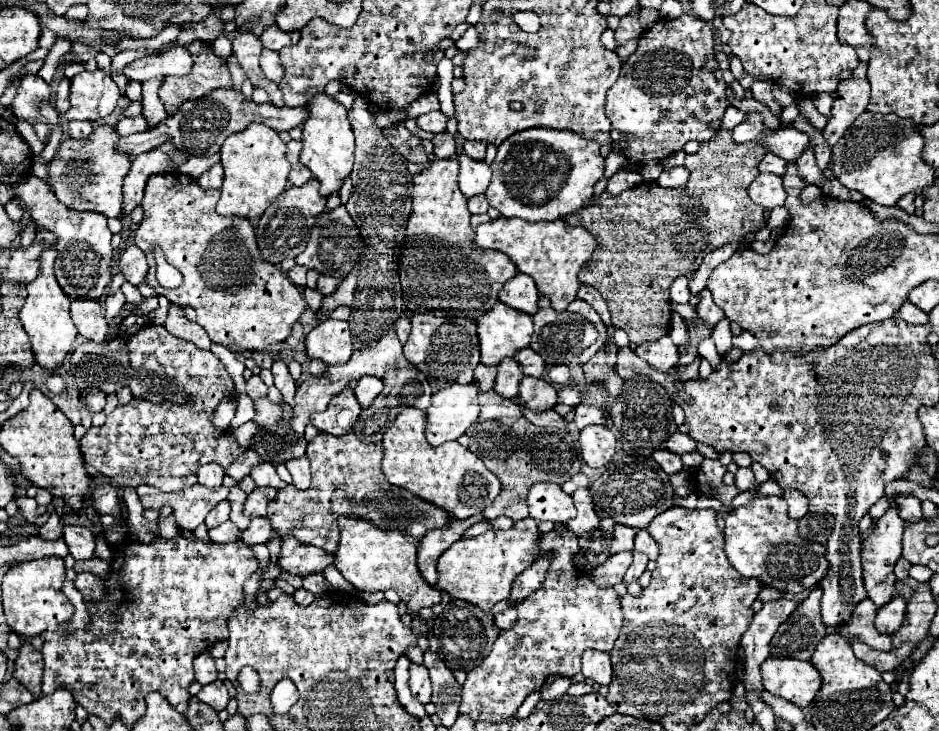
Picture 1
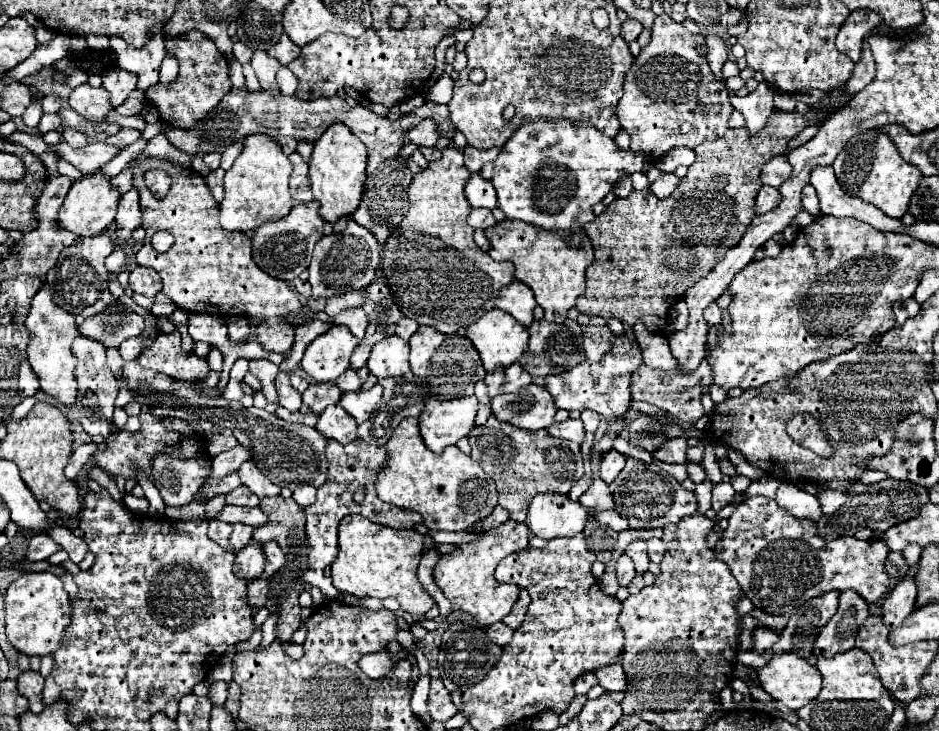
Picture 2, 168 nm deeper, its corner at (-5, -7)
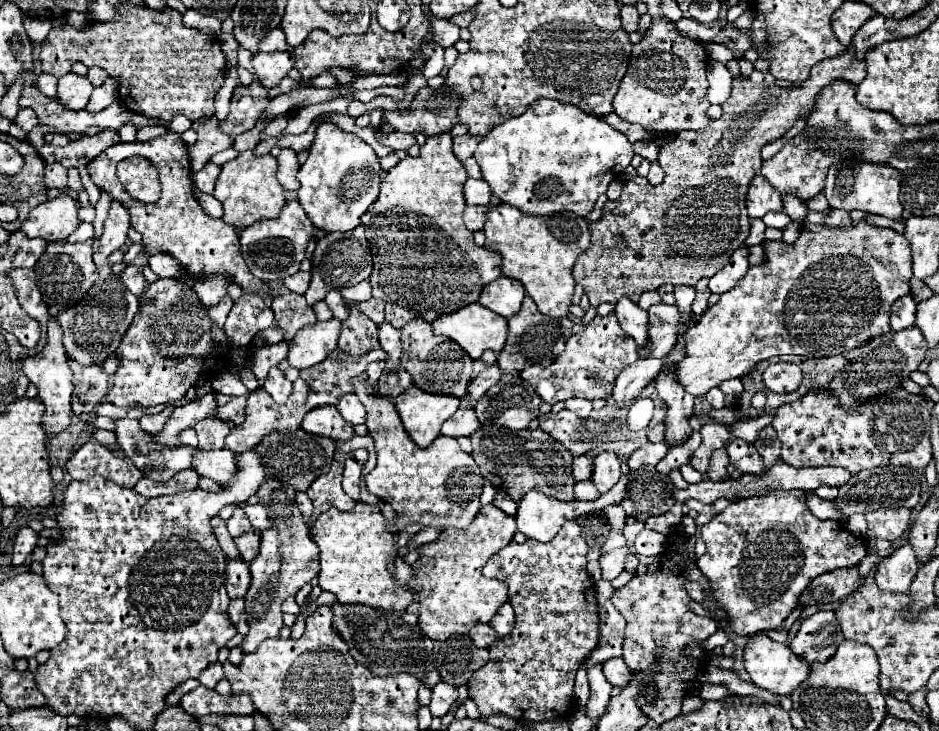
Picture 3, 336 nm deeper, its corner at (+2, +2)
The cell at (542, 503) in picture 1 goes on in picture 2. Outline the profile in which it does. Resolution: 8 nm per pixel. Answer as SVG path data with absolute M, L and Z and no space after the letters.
M537 494L527 510L525 524L541 538L575 536L585 528L589 514L579 502L561 494Z

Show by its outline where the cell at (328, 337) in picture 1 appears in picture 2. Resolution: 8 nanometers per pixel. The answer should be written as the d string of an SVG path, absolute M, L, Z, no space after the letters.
M333 324L325 334L309 344L301 368L315 382L333 382L349 368L349 358L357 346L359 340L347 326Z

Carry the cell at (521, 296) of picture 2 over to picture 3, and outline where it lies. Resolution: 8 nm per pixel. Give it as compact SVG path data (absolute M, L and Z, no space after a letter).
M498 277L494 283L488 283L482 293L478 303L486 309L490 309L492 313L510 319L512 315L518 313L518 307L522 305L526 291L524 287L516 281L516 279L508 279L508 277Z

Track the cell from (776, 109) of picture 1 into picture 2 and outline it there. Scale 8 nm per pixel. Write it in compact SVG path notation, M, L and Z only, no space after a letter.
M807 126L807 128L803 128L803 130L789 142L789 148L797 148L797 146L809 142L817 132L819 132L819 128L815 128L815 126Z

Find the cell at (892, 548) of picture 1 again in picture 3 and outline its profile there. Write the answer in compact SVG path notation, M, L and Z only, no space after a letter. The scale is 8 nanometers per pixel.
M778 491L766 497L748 497L738 503L730 503L712 521L702 525L702 541L706 543L706 553L698 557L696 565L702 575L710 581L708 591L712 599L730 617L730 631L746 637L760 631L782 631L786 617L800 603L802 591L822 573L842 567L858 565L866 553L866 541L848 533L838 521L820 521L806 507L804 491Z

